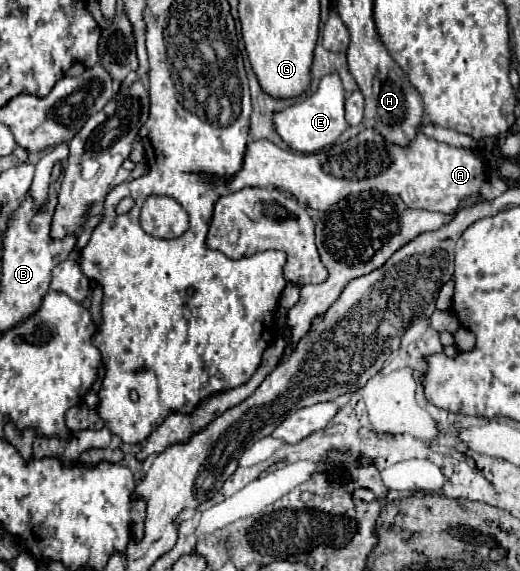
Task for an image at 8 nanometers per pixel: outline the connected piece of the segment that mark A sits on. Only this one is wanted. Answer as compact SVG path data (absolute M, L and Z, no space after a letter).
M364 128L344 144L334 144L318 154L282 150L270 140L248 142L242 170L234 176L234 182L228 182L224 188L236 192L250 186L274 186L290 192L300 204L306 204L312 210L328 210L350 194L376 190L380 194L400 196L408 208L456 214L462 208L462 200L480 194L486 176L488 172L482 154L468 148L436 142L422 132L418 132L408 146L398 146L386 142L374 128Z

